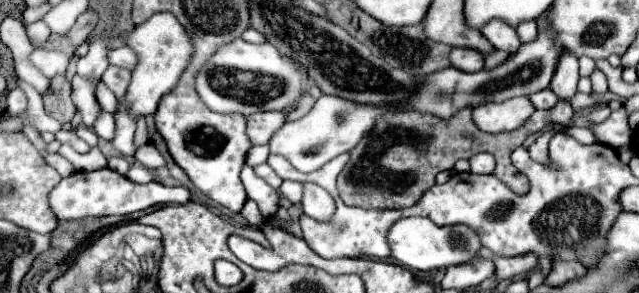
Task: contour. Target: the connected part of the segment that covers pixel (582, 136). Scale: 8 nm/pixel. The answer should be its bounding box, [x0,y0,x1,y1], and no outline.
[562,126,596,144]

